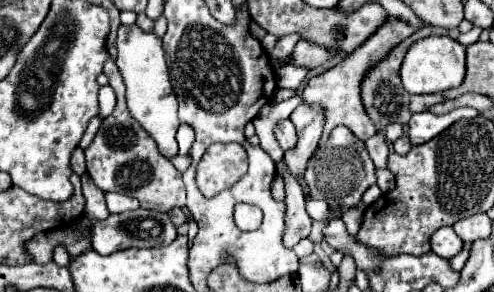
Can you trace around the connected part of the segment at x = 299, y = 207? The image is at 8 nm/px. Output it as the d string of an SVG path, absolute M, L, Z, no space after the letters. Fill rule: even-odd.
M278 161L276 167L278 167L278 173L282 175L284 185L286 185L286 231L284 231L282 243L288 249L292 249L300 239L304 239L304 237L310 235L312 219L306 213L304 193L302 193L300 183L292 181L292 177L288 177L288 173L284 173L282 161Z

